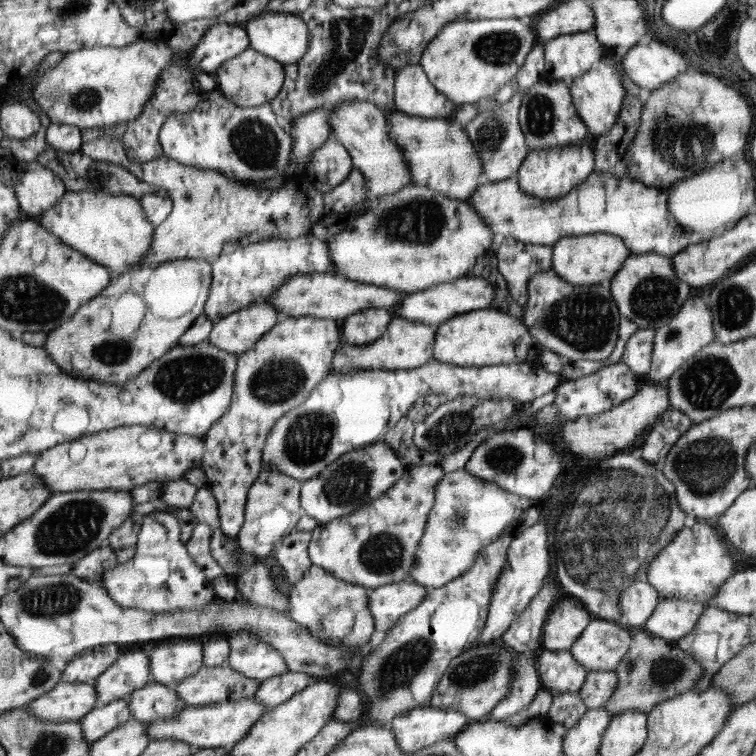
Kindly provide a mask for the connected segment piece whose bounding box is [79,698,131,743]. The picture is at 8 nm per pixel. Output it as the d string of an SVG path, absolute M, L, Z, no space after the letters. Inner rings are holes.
M128 698L95 706L79 720L85 739L91 743L96 742L99 738L131 720L130 712Z

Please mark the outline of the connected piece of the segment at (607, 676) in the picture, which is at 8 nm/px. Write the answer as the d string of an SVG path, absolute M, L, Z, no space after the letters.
M588 671L588 676L578 694L588 709L604 708L617 689L618 681L616 671Z

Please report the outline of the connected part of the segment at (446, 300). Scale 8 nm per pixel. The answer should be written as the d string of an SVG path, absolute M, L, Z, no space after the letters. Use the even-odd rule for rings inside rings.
M462 277L452 282L440 283L435 287L406 295L406 299L394 310L394 317L405 318L438 327L449 318L470 313L475 310L490 308L493 301L499 299L499 293L483 278Z

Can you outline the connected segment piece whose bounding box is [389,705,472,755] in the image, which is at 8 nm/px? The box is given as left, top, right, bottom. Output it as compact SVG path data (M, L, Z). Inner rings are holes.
M428 705L415 709L396 717L390 724L390 730L405 754L432 746L435 742L454 739L472 724L466 716L457 710L437 709Z

